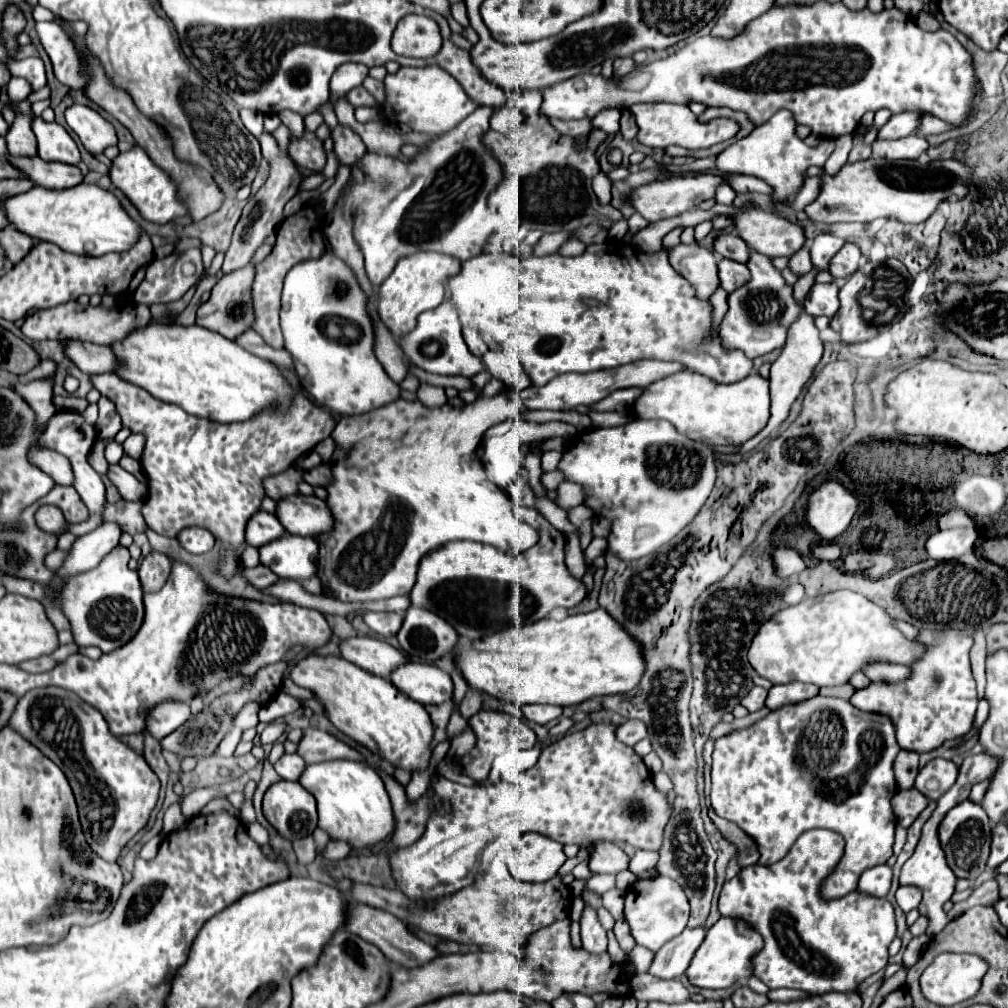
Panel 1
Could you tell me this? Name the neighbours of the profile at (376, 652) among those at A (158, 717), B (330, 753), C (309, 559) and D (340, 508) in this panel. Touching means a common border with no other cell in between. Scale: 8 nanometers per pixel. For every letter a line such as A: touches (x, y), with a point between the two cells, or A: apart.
A: apart
B: apart
C: apart
D: apart

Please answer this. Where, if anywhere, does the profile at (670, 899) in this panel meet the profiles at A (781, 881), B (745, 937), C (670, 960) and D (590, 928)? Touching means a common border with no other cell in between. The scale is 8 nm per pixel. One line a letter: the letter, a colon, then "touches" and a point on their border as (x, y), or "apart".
A: apart
B: apart
C: touches (669, 940)
D: apart

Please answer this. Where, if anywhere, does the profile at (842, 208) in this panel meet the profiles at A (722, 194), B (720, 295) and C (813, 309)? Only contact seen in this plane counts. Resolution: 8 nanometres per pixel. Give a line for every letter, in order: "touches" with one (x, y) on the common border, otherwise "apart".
A: apart
B: apart
C: apart

